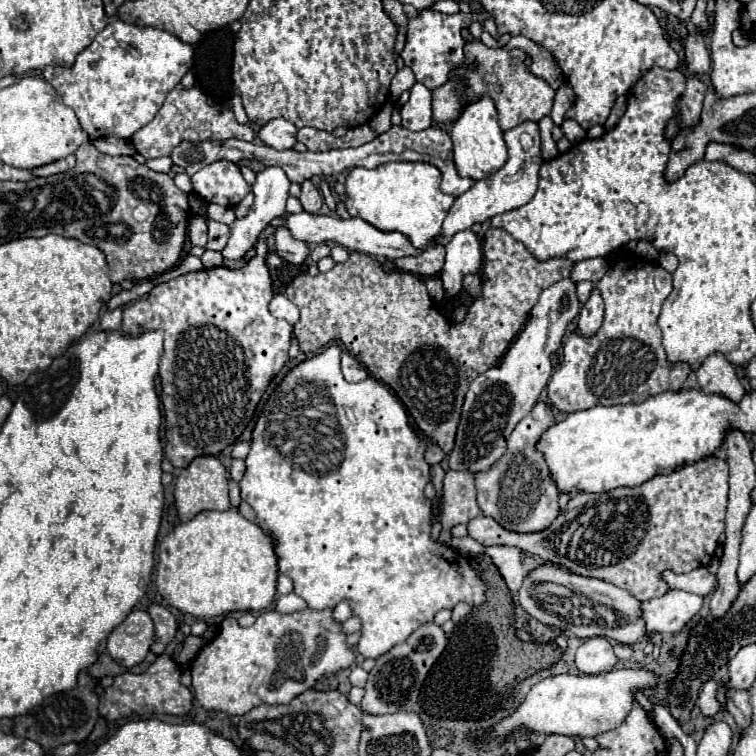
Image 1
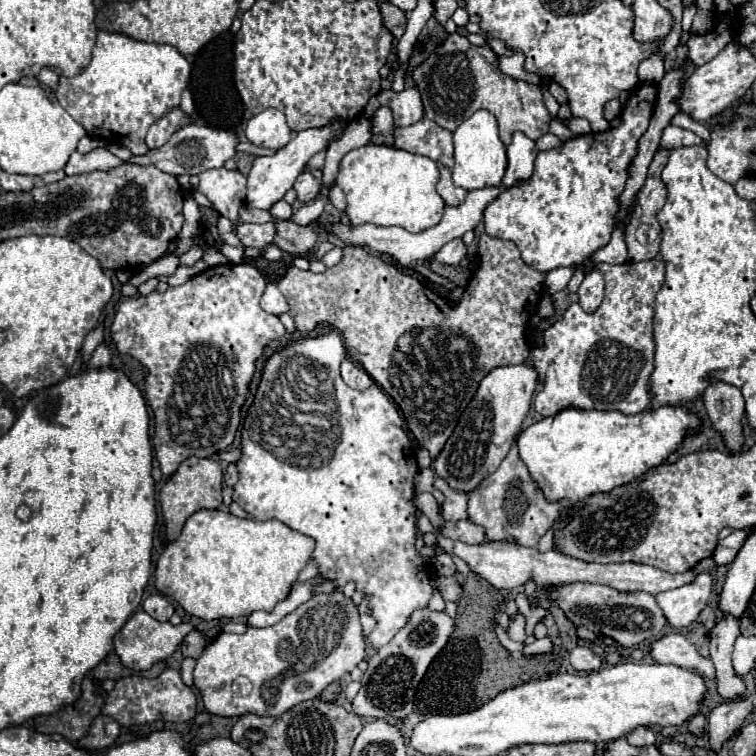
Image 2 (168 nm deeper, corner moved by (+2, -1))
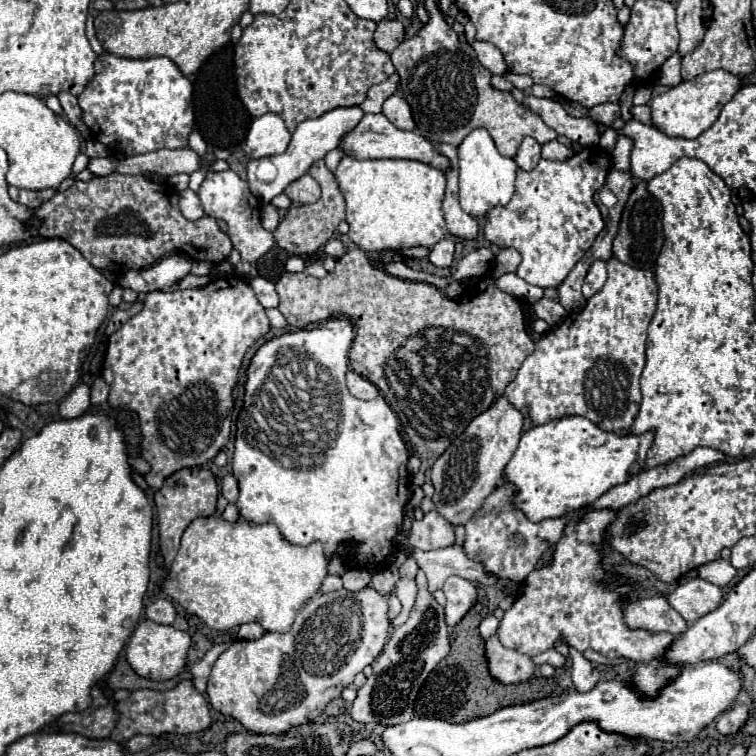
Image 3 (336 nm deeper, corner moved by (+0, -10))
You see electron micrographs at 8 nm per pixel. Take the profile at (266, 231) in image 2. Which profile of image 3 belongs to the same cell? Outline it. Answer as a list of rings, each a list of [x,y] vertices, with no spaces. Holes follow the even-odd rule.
[[[210,170],[198,190],[200,202],[204,206],[204,212],[212,218],[220,218],[228,224],[228,236],[234,244],[234,248],[240,252],[242,260],[256,262],[262,254],[266,254],[274,244],[274,234],[262,228],[260,222],[260,208],[262,202],[250,192],[248,182],[240,180],[240,176],[234,170],[214,172]]]

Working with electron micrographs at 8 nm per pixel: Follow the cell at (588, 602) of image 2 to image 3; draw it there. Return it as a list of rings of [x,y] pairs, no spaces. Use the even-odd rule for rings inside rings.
[[[664,596],[642,598],[624,606],[624,622],[628,628],[646,628],[650,632],[670,632],[674,636],[688,630],[688,622],[672,610]]]

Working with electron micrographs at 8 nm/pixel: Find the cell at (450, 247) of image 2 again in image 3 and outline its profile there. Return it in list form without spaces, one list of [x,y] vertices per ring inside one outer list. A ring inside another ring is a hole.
[[[442,238],[440,242],[436,242],[436,244],[430,248],[428,260],[430,260],[434,266],[450,268],[450,266],[452,266],[452,260],[454,260],[454,242],[452,242],[450,238]]]

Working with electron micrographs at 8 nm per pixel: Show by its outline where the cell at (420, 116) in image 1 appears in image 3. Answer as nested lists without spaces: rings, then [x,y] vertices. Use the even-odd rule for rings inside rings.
[[[392,94],[386,102],[384,102],[384,108],[382,108],[382,114],[400,130],[414,130],[416,124],[412,120],[412,112],[410,112],[410,106],[406,104],[406,100],[398,94]]]

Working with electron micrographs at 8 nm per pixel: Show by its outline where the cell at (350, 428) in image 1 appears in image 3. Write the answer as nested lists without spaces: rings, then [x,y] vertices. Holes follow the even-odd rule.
[[[334,316],[334,318],[324,320],[318,328],[312,328],[312,330],[302,328],[302,330],[286,332],[278,338],[272,338],[256,350],[256,354],[252,356],[252,360],[246,368],[244,404],[242,404],[242,410],[236,420],[236,444],[234,444],[234,454],[232,454],[232,470],[234,470],[234,478],[238,480],[238,488],[240,488],[240,498],[238,498],[236,506],[240,510],[240,516],[244,516],[248,522],[254,522],[254,524],[274,522],[278,526],[280,534],[290,544],[310,544],[314,540],[320,540],[324,544],[326,556],[332,556],[332,552],[336,550],[338,544],[348,542],[350,552],[356,560],[352,564],[366,566],[370,562],[370,560],[366,560],[366,556],[372,554],[374,562],[382,568],[384,566],[382,562],[386,562],[386,558],[394,552],[392,540],[394,540],[394,534],[400,530],[404,506],[408,502],[408,486],[410,486],[410,474],[406,470],[408,450],[400,436],[400,420],[392,412],[392,408],[386,404],[386,400],[382,396],[378,396],[370,402],[358,400],[346,388],[344,376],[346,376],[346,368],[348,368],[348,350],[352,346],[354,336],[356,336],[354,322],[348,316]]]

